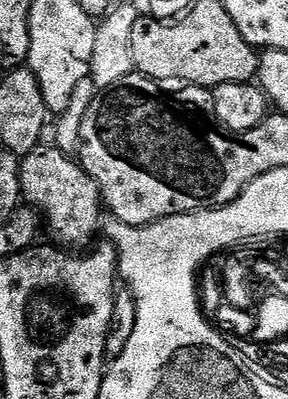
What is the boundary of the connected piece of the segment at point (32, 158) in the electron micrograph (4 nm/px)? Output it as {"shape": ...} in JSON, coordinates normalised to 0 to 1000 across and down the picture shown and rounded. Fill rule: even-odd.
{"shape":[[[205,368],[104,378],[66,406],[69,481],[80,501],[128,526],[160,574],[222,619],[278,619],[288,604],[316,599],[354,564],[354,496],[326,449],[240,386]]]}

